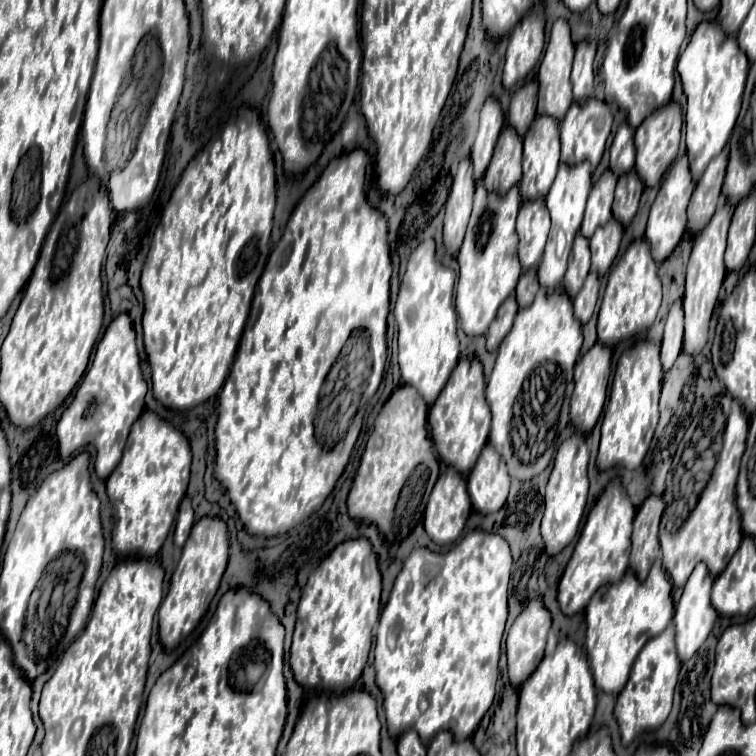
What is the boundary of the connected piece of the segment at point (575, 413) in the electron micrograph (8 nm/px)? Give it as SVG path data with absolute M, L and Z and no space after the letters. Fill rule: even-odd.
M596 343L576 363L576 387L570 401L570 417L574 427L582 433L590 433L602 415L610 381L610 361L612 351Z

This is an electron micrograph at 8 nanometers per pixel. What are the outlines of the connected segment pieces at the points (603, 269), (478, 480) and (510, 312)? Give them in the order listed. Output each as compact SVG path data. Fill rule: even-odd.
M612 219L608 225L600 227L594 237L590 239L590 251L592 251L592 271L596 271L598 277L606 277L608 269L612 267L618 249L620 249L620 241L622 241L622 225Z
M488 443L468 475L468 493L474 511L482 515L496 513L504 507L510 491L510 475L496 449Z
M510 295L510 297L502 303L502 307L498 309L498 315L496 315L496 319L492 321L492 325L490 325L490 329L488 329L486 347L488 347L490 353L498 349L498 345L502 343L502 339L504 339L504 337L508 335L508 331L512 329L516 311L518 311L516 299L514 299L514 295Z

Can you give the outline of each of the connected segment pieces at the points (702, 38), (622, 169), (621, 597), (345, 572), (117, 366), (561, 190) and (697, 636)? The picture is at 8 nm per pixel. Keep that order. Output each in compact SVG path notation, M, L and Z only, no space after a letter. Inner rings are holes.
M700 23L690 39L690 45L680 55L678 73L682 77L684 95L688 99L686 147L688 147L690 171L692 179L698 181L706 171L708 163L716 155L720 155L736 125L742 91L748 75L748 59L740 51L736 39L726 37L718 23Z
M622 123L610 147L610 169L616 177L622 177L634 169L634 153L634 129L628 123Z
M658 559L646 581L638 581L634 575L626 573L622 581L608 585L600 589L588 609L586 609L586 651L588 651L588 663L594 673L596 687L604 693L620 693L624 689L624 683L628 681L632 663L636 661L636 655L644 647L644 643L660 631L666 629L674 615L674 603L672 603L672 585L668 579L668 573L662 567L662 561Z
M348 539L340 543L310 575L300 605L294 629L294 641L290 649L290 665L298 685L306 689L326 689L336 695L352 689L362 675L368 653L372 647L372 629L380 619L380 593L382 581L378 571L378 558L368 539Z
M118 315L108 325L102 341L98 343L92 367L88 367L80 387L76 389L74 401L58 421L56 435L58 435L62 461L68 461L90 443L96 447L96 475L98 479L106 481L108 475L116 469L116 463L120 463L120 455L124 451L132 423L144 411L146 391L148 387L140 371L140 357L136 349L136 333L132 329L130 317ZM94 401L98 401L94 413L90 417L84 417L84 411Z
M560 163L556 181L546 197L546 207L548 207L548 213L552 217L552 231L550 231L550 237L546 243L542 263L538 265L538 281L544 289L548 289L548 295L554 293L552 289L558 289L562 285L564 273L568 269L568 257L572 251L572 243L580 231L580 223L584 217L584 207L586 207L590 187L592 187L592 181L590 181L590 165L588 163L580 163L580 165Z
M698 563L694 573L690 575L684 593L680 597L680 603L676 605L676 615L674 615L674 627L676 627L676 651L680 661L688 661L692 655L696 655L696 651L702 647L702 643L706 641L706 637L710 635L718 613L712 609L710 605L710 589L712 589L712 581L714 577L710 575L708 567L704 563Z

